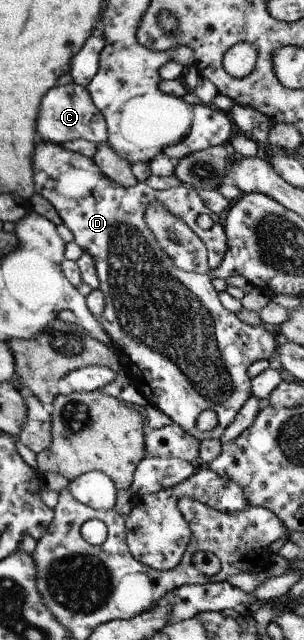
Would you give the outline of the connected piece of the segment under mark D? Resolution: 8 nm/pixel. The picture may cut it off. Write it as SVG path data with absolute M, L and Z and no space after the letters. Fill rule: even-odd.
M36 139L31 163L34 193L44 197L54 207L62 224L71 231L72 241L93 260L99 280L98 288L104 295L104 308L97 321L108 335L113 351L119 358L120 369L127 375L129 383L143 395L147 404L162 411L185 433L199 441L207 438L219 440L223 430L235 419L251 394L247 368L253 362L269 359L276 352L280 339L262 325L246 324L233 312L223 308L207 274L193 274L176 268L160 248L151 230L147 229L144 211L149 204L159 204L172 216L181 219L205 245L211 269L219 265L227 251L219 217L211 214L195 190L190 191L183 186L154 190L145 182L124 188L103 175L92 158L66 150L61 144ZM201 213L211 215L211 229L201 230L197 227L195 219ZM207 409L215 412L217 423L211 430L203 431L197 427L197 420Z

